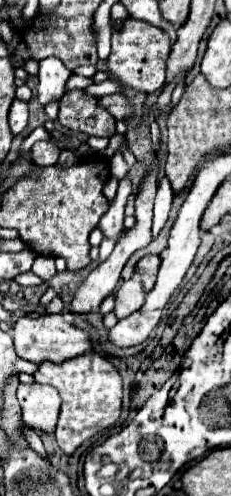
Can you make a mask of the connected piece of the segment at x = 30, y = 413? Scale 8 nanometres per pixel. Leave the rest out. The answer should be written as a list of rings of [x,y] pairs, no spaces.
[[[19,385],[17,391],[19,405],[23,409],[23,423],[31,429],[37,429],[41,433],[53,433],[57,419],[59,419],[59,407],[61,407],[61,397],[57,389],[51,385]]]

